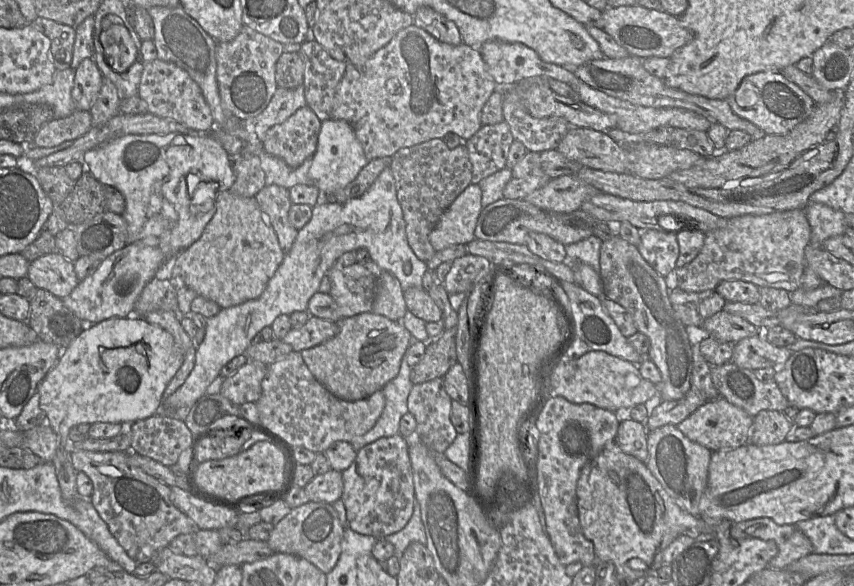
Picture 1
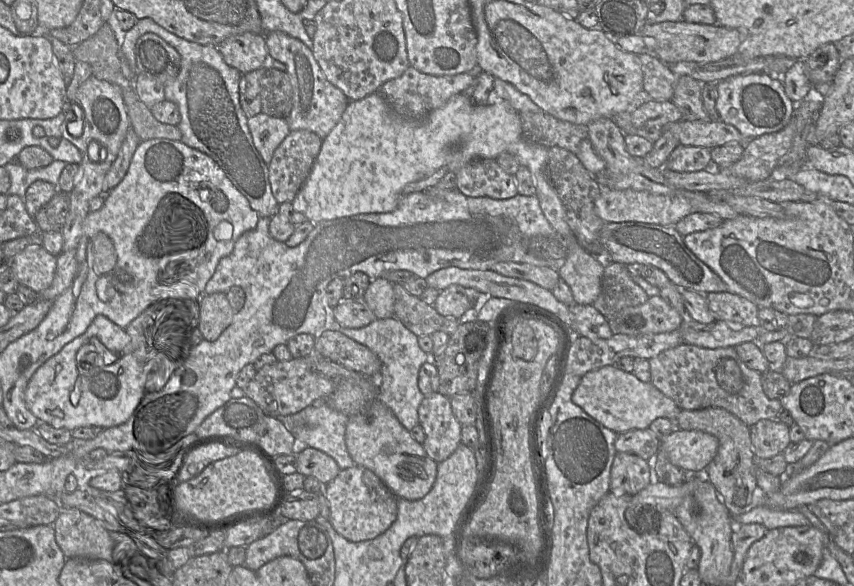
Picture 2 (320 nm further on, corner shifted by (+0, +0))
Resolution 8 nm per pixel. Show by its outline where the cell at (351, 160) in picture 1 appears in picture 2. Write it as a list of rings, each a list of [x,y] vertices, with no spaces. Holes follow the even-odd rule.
[[[379,93],[350,101],[339,122],[323,139],[321,150],[312,169],[291,203],[295,212],[303,213],[312,223],[358,214],[392,212],[397,208],[402,190],[408,183],[441,168],[447,168],[456,173],[474,159],[496,159],[505,152],[515,156],[520,165],[529,169],[540,207],[558,239],[566,248],[566,257],[558,268],[558,273],[570,287],[574,302],[592,305],[601,292],[605,263],[579,244],[566,221],[561,199],[547,175],[548,148],[527,140],[523,135],[519,113],[509,102],[495,96],[490,103],[479,105],[468,96],[459,93],[452,96],[443,106],[431,111],[422,120],[407,120],[398,116]]]

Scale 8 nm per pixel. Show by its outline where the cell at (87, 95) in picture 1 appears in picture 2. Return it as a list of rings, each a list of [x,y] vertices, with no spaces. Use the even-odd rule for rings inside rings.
[[[92,75],[78,88],[75,94],[75,104],[83,111],[83,132],[80,136],[75,137],[68,131],[69,122],[79,115],[79,111],[75,113],[71,105],[62,123],[63,137],[79,149],[81,160],[82,157],[87,156],[88,144],[92,140],[102,143],[107,148],[107,158],[105,161],[113,163],[130,128],[130,122],[120,90],[113,84]]]

